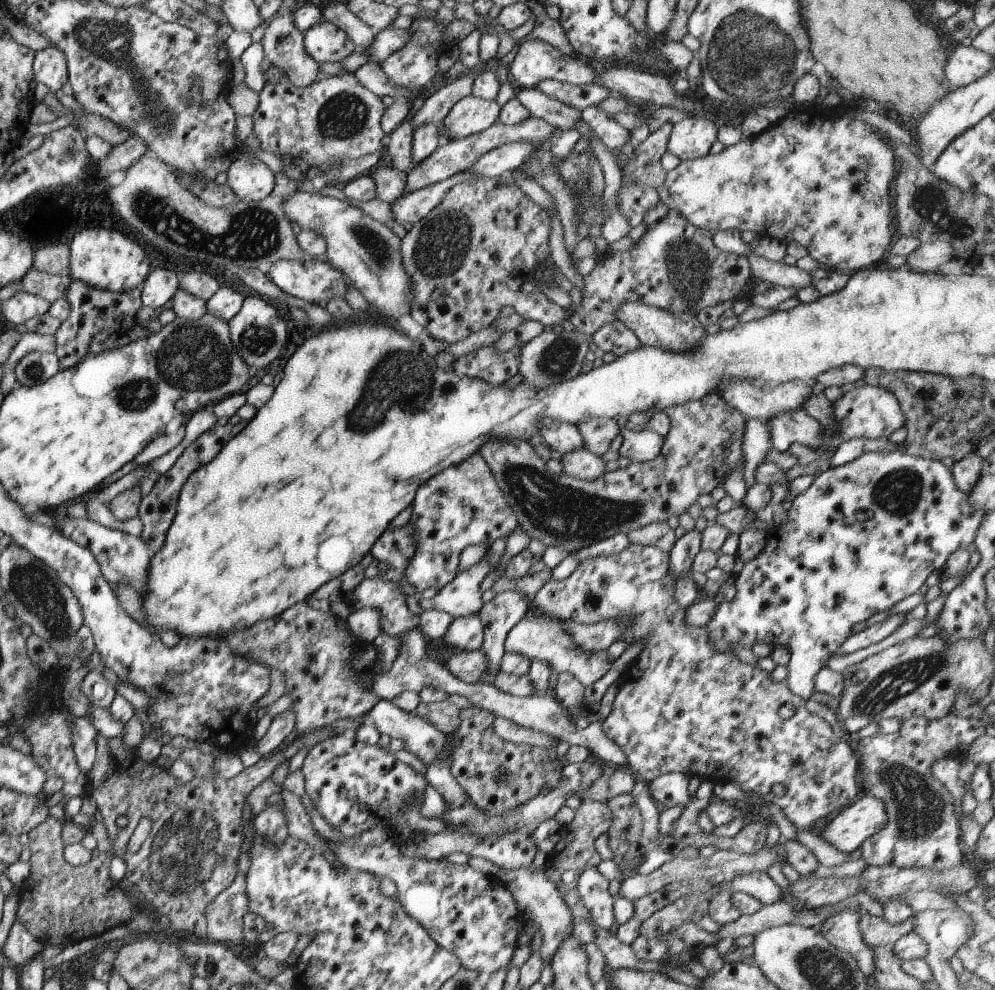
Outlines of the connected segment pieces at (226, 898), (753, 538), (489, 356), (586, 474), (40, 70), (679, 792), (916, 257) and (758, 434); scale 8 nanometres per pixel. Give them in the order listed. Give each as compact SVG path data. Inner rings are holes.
M237 871L235 878L205 908L206 940L237 944L243 940L242 918L247 914L245 877Z
M756 529L744 530L738 535L728 534L719 550L721 554L715 567L725 574L732 573L736 559L742 563L753 560L762 552L765 543L765 533Z
M489 345L455 357L451 370L458 377L478 378L495 386L509 380L511 376L515 376L517 366L519 366L517 348L513 348L509 352L497 352L493 345Z
M575 448L571 452L563 452L559 462L562 472L579 480L595 480L604 473L601 457L591 454L588 450Z
M51 45L35 51L32 60L32 77L37 82L45 84L50 91L61 89L68 82L63 53Z
M667 773L647 783L650 797L659 811L673 806L681 806L684 809L691 803L687 792L688 779L686 774Z
M935 239L919 244L911 254L905 256L904 266L918 273L934 273L941 264L952 258L953 250L947 242Z
M746 419L743 424L743 436L741 436L741 457L745 460L743 464L743 478L747 481L753 479L753 472L759 466L759 462L763 461L767 451L771 449L771 442L769 442L769 428L763 420Z

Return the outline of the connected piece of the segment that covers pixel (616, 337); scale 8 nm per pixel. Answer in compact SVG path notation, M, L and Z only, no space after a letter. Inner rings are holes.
M619 320L603 323L592 334L591 340L601 352L611 352L616 357L623 356L624 352L633 352L640 345L635 334Z

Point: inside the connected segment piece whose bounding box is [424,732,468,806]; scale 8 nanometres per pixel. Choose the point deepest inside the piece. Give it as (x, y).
(437, 774)

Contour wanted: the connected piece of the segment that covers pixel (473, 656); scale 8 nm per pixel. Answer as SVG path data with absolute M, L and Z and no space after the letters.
M477 649L453 652L443 665L455 678L466 683L477 683L483 672L487 672L485 664L485 656Z

